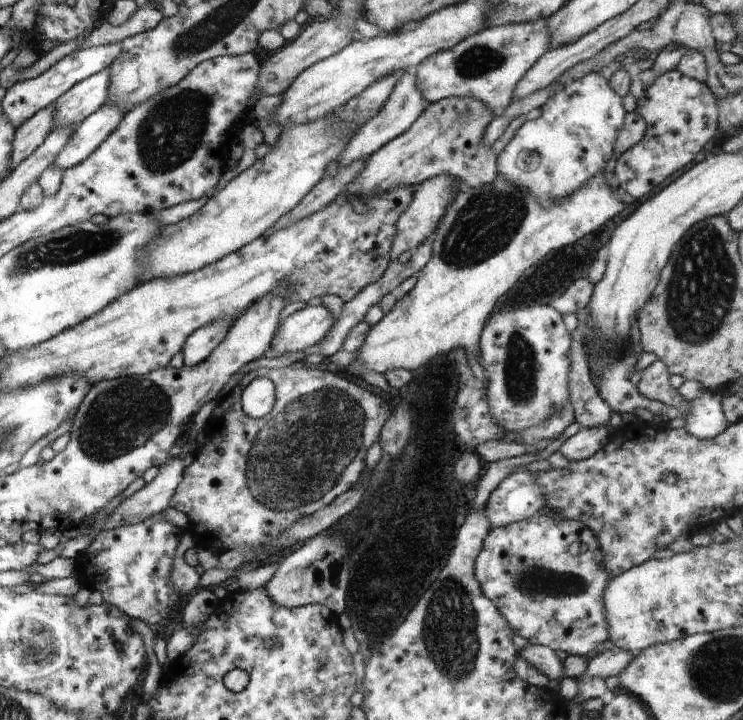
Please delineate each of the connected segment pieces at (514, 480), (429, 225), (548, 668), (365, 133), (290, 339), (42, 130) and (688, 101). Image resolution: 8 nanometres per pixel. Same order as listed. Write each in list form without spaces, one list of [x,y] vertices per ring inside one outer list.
[[[526,470],[510,474],[502,480],[484,509],[492,528],[527,520],[544,509],[545,505],[545,495],[538,485],[536,473]]]
[[[447,173],[434,176],[413,187],[413,198],[406,211],[400,216],[396,224],[396,235],[393,237],[391,250],[389,253],[390,261],[398,262],[400,255],[405,251],[414,251],[418,245],[427,240],[441,219],[445,216],[447,207],[453,198],[451,191],[451,181],[454,177]]]
[[[529,644],[520,650],[523,657],[538,673],[544,674],[550,681],[562,681],[565,678],[564,664],[547,645]]]
[[[409,69],[404,71],[400,80],[396,84],[394,91],[390,94],[386,105],[374,116],[370,118],[362,127],[360,127],[356,134],[352,136],[348,147],[337,161],[340,167],[347,166],[353,161],[359,159],[368,159],[372,157],[380,148],[383,148],[388,142],[394,138],[401,136],[414,122],[422,115],[425,110],[427,102],[419,89],[415,71]]]
[[[323,304],[304,306],[286,319],[270,347],[276,352],[288,351],[292,356],[298,355],[299,351],[318,344],[334,324],[332,312]]]
[[[49,105],[36,112],[32,118],[27,119],[15,130],[12,169],[16,169],[42,145],[42,142],[45,142],[48,134],[53,130],[53,115],[54,108]]]
[[[674,69],[640,92],[642,96],[635,110],[646,121],[647,131],[638,144],[617,159],[615,170],[619,188],[637,201],[662,186],[675,172],[686,168],[704,146],[719,135],[717,100],[706,83],[683,76]]]

